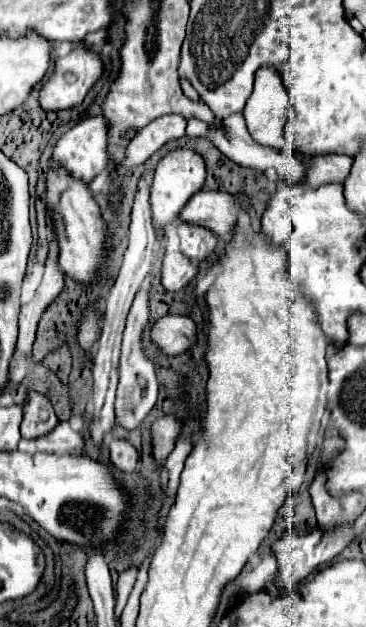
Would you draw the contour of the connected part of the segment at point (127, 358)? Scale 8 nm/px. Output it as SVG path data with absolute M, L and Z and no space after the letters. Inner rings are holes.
M143 286L141 292L135 296L133 306L129 310L127 316L127 326L123 332L123 348L121 348L121 364L119 364L119 388L117 388L117 400L115 400L115 418L117 424L123 426L125 430L135 430L143 418L151 412L151 408L157 402L157 390L159 390L159 382L155 376L155 368L153 362L149 358L149 354L145 354L143 350L143 330L147 328L147 320L149 320L149 306L147 306L147 292L149 288Z

